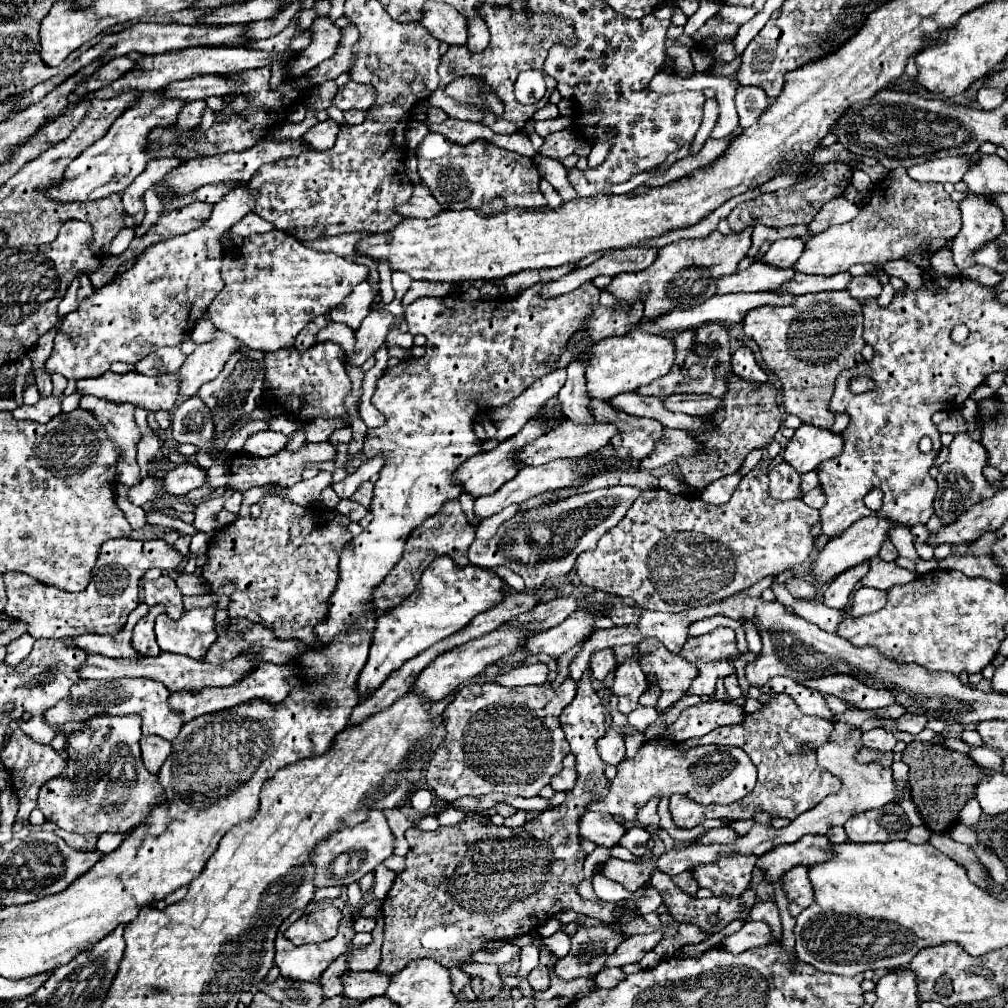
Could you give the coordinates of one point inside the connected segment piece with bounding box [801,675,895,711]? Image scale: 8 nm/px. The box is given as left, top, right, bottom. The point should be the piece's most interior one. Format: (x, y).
(854, 694)

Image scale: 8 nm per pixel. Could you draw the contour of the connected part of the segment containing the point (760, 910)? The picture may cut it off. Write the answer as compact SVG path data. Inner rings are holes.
M759 901L753 905L751 909L751 919L753 921L765 921L771 929L773 935L773 943L781 941L781 919L779 919L779 911L777 905L773 901Z

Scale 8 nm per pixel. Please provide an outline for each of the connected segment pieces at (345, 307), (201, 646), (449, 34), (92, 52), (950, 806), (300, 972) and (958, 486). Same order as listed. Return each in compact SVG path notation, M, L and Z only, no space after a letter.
M365 281L365 283L357 285L349 297L343 299L341 307L335 307L329 313L329 319L335 323L343 323L343 325L351 327L353 331L357 331L357 327L361 325L361 319L365 319L365 315L369 315L369 307L371 307L373 299L375 299L375 291Z
M215 607L185 611L179 621L159 615L155 621L155 635L161 651L187 655L201 661L207 649L217 641L213 617Z
M425 3L423 19L419 21L431 31L433 37L449 45L467 43L467 19L445 3Z
M137 23L133 27L123 29L121 33L113 33L113 35L105 35L97 45L93 45L91 49L87 49L85 53L81 53L71 65L67 65L57 77L53 77L51 81L55 85L59 85L61 81L69 79L71 75L75 75L77 71L81 71L83 67L87 67L93 61L101 61L107 63L113 57L119 55L127 55L129 51L137 51L143 55L155 55L155 53L167 53L167 51L175 51L175 49L185 49L185 47L199 47L199 45L223 45L223 43L235 43L235 39L241 37L245 25L225 25L225 27L209 27L209 25L179 25L179 23L169 23L169 25L157 25L157 23Z
M913 741L903 751L903 763L909 765L909 783L911 783L911 797L917 805L925 827L935 833L947 833L957 821L959 813L969 799L975 799L977 783L981 781L981 767L973 763L969 755L961 755L955 751L945 749L943 745Z
M341 899L330 900L331 904L337 909L341 909L341 913L343 913L343 917L341 917L341 921L339 923L339 931L337 931L337 937L333 937L333 939L329 939L329 941L325 941L325 943L317 943L317 945L301 945L301 947L297 947L293 945L291 942L284 936L285 930L291 923L294 923L299 918L301 918L304 913L308 914L313 910L308 910L305 908L303 910L297 910L293 912L279 927L279 931L277 933L274 947L275 947L275 957L274 963L277 963L277 967L279 967L279 971L285 975L285 977L289 977L289 979L295 979L295 981L319 981L319 977L323 975L323 971L347 949L347 945L351 943L351 939L353 939L353 935L355 935L355 931L351 929L351 909L347 907L347 903L345 901L341 901Z
M967 431L955 435L953 443L949 445L947 461L939 467L937 475L937 497L935 497L935 513L941 517L943 523L953 523L961 513L965 513L975 503L991 497L995 489L983 477L983 467L987 465L987 451L981 443L973 441Z

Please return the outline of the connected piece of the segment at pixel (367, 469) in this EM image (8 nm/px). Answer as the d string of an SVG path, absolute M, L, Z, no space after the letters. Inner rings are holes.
M375 455L373 459L369 459L367 463L363 463L353 475L347 475L343 481L335 483L333 489L337 491L337 495L341 499L349 499L367 479L371 479L371 475L379 473L379 469L383 467L383 463L385 463L385 459L381 455Z

